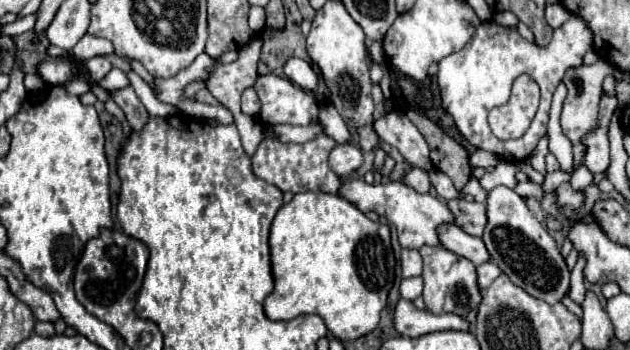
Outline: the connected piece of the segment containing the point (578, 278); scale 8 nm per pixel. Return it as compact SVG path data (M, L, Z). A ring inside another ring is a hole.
M583 255L577 259L577 265L573 267L571 271L571 289L569 289L569 297L575 301L575 303L583 303L585 301L585 277L583 277L583 267L585 267L585 259Z

